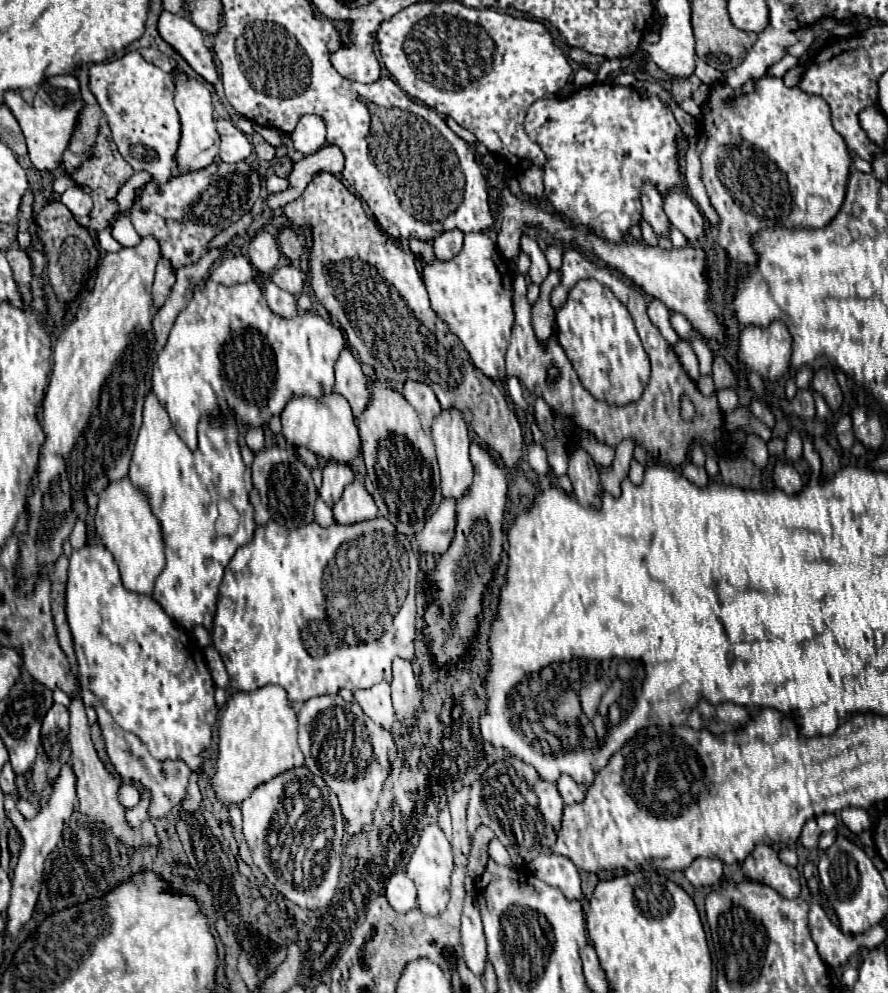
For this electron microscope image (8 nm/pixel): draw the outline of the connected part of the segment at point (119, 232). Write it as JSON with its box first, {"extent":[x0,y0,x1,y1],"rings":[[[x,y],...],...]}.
{"extent":[112,213,142,247],"rings":[[[130,213],[122,215],[122,217],[114,223],[112,235],[118,239],[118,243],[120,243],[122,247],[136,247],[136,245],[142,241],[140,235],[134,231],[134,227],[132,227],[132,223],[130,223]]]}

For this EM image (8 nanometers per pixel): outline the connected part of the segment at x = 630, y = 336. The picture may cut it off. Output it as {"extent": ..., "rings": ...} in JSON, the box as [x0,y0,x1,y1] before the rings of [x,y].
{"extent":[554,279,650,405],"rings":[[[594,279],[578,281],[556,311],[554,333],[580,383],[596,399],[604,399],[608,405],[628,405],[642,397],[650,379],[650,359],[640,345],[630,313],[608,287]]]}

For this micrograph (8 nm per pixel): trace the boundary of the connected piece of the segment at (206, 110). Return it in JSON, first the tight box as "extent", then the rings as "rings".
{"extent":[172,71,220,173],"rings":[[[172,71],[172,77],[176,81],[174,101],[176,101],[176,109],[180,113],[180,123],[182,123],[182,137],[178,143],[176,157],[174,157],[176,171],[178,173],[200,171],[202,167],[208,167],[210,163],[214,163],[218,155],[218,145],[220,145],[220,137],[214,127],[214,107],[212,107],[210,91],[200,81],[186,79],[186,75],[180,71]]]}

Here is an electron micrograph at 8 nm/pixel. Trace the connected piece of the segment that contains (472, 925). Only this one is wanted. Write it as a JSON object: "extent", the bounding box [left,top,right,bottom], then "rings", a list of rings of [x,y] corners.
{"extent":[460,895,486,977],"rings":[[[466,895],[464,913],[462,913],[462,927],[460,927],[460,941],[462,941],[462,957],[468,969],[482,977],[486,965],[486,937],[482,931],[480,913],[472,903],[472,895]]]}

